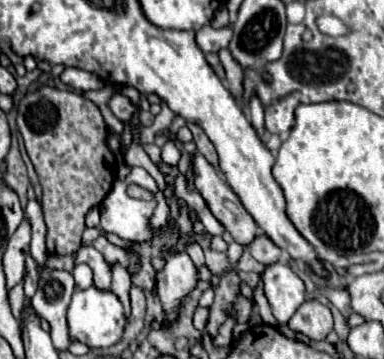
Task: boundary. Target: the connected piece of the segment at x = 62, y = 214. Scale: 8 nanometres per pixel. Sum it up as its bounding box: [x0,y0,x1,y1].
[17,86,117,256]

